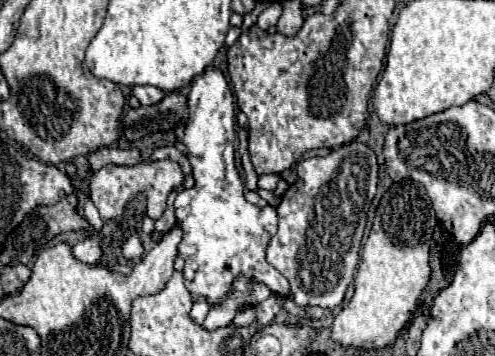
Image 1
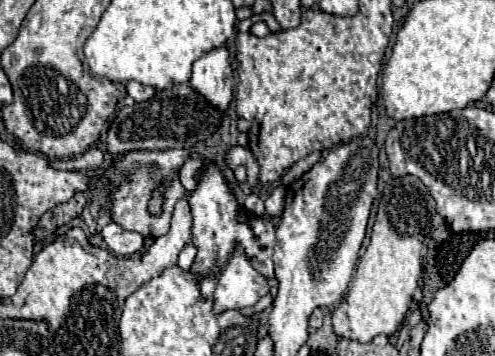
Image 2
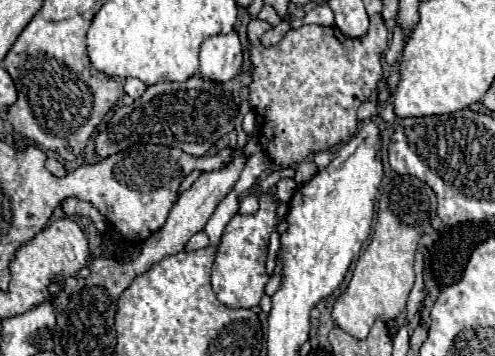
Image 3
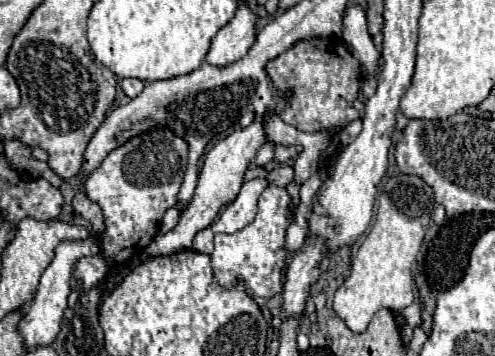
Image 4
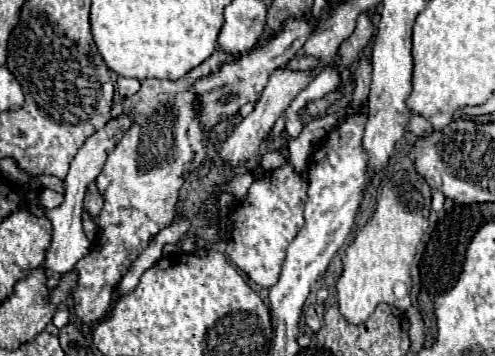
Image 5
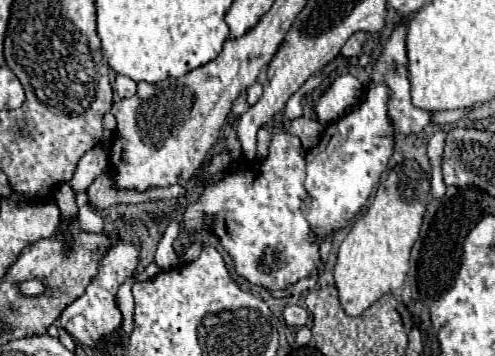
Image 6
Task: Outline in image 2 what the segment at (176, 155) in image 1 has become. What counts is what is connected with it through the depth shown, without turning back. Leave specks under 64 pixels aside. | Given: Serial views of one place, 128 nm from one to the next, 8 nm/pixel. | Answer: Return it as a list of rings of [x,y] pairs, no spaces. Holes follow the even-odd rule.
[[[188,158],[182,166],[182,186],[188,190],[188,194],[192,192],[192,188],[196,188],[198,180],[196,180],[196,160]]]

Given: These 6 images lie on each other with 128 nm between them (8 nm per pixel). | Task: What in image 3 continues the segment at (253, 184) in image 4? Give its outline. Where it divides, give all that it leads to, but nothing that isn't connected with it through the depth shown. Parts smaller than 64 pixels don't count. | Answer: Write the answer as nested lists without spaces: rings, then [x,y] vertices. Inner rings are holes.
[[[246,194],[246,196],[242,196],[242,200],[240,200],[240,210],[238,210],[238,212],[244,212],[244,214],[256,214],[258,208],[260,208],[258,196],[256,196],[256,194]]]

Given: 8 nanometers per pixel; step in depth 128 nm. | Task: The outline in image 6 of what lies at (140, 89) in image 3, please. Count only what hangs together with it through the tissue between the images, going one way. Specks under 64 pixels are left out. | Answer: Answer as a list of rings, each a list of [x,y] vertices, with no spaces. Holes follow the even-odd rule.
[[[116,76],[116,92],[120,98],[128,98],[128,96],[134,96],[136,94],[136,82],[128,76]]]

